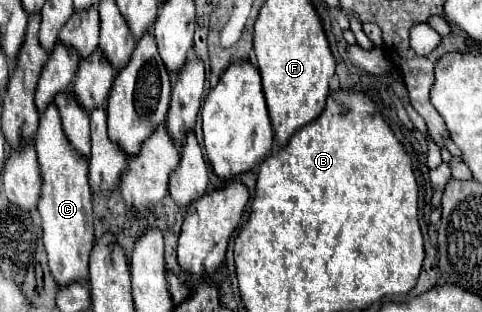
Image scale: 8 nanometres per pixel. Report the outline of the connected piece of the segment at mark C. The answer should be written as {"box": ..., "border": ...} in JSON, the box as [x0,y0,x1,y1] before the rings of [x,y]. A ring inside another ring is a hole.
{"box":[33,104,95,286],"border":[[[49,104],[49,108],[39,114],[39,128],[33,138],[33,146],[43,176],[37,212],[41,216],[43,244],[49,254],[49,268],[59,286],[73,280],[85,280],[89,274],[89,254],[95,242],[87,158],[81,156],[73,144],[69,144],[55,104]]]}

